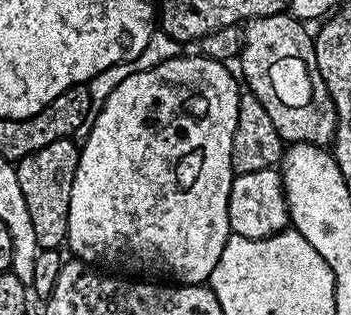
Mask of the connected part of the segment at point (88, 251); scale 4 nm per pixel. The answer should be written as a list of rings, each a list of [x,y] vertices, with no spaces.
[[[184,53],[173,60],[150,66],[148,70],[133,72],[133,76],[125,76],[125,80],[121,80],[121,84],[117,84],[117,88],[113,88],[113,92],[109,92],[106,100],[94,111],[86,131],[87,139],[81,142],[77,176],[73,176],[73,193],[69,195],[69,228],[65,246],[75,253],[72,255],[78,261],[107,272],[118,272],[123,276],[146,276],[151,280],[170,280],[185,286],[206,283],[213,268],[217,268],[217,260],[221,260],[221,252],[232,235],[229,224],[229,192],[233,177],[231,153],[233,132],[237,128],[241,86],[237,78],[235,83],[234,76],[226,70],[228,67],[224,63],[204,58],[202,53],[194,53]]]

